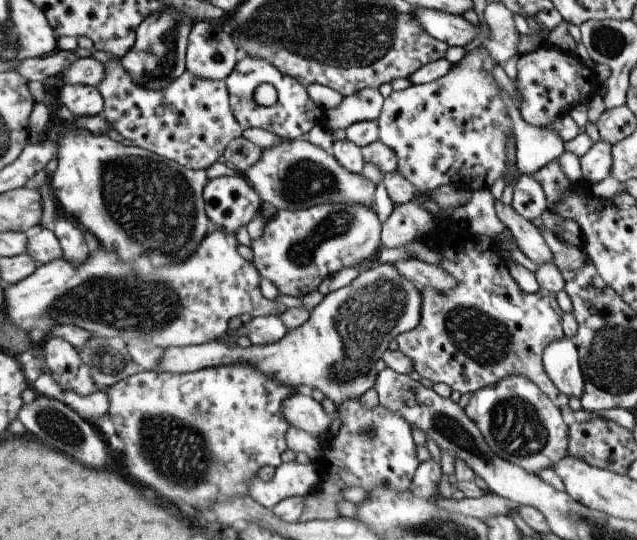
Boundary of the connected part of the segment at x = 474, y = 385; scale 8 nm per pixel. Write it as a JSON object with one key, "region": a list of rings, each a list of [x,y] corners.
{"region":[[[472,233],[464,236],[467,239],[461,243],[455,244],[456,252],[442,252],[442,269],[450,276],[453,277],[458,284],[453,288],[438,291],[433,287],[426,286],[420,289],[421,295],[421,318],[418,325],[412,331],[405,331],[396,338],[398,343],[398,351],[402,352],[404,357],[407,357],[412,364],[413,370],[426,380],[430,380],[433,383],[443,383],[450,386],[452,391],[458,391],[461,394],[474,393],[479,389],[485,388],[487,385],[494,385],[499,379],[506,377],[507,375],[523,375],[542,390],[543,394],[546,394],[550,400],[555,400],[558,394],[558,388],[549,380],[546,372],[543,370],[542,354],[548,344],[553,341],[563,338],[563,329],[561,328],[561,319],[563,318],[563,312],[556,301],[556,295],[548,290],[540,288],[536,293],[524,293],[513,280],[508,270],[508,260],[502,257],[498,250],[499,244],[496,239],[487,235],[474,235]]]}

